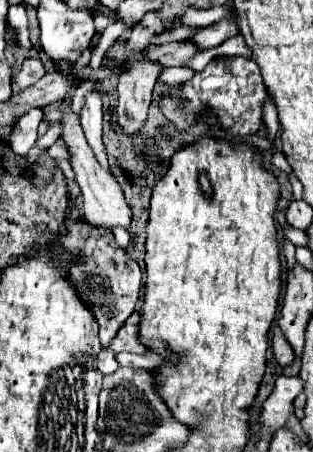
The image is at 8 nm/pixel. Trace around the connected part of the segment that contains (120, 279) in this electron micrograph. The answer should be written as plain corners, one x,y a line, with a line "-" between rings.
77,210
71,212
67,230
59,238
59,242
71,252
81,254
81,260
77,266
71,268
71,280
79,286
79,294
83,302
89,302
91,310
95,310
95,318
99,322
99,338
105,348
111,346
113,338
117,336
117,330
123,326
123,322
131,316
135,310
135,302
139,298
141,288
141,268
135,260
127,258
125,250
121,250
109,230
95,230
93,226
83,224
83,218

